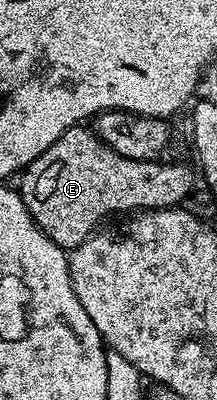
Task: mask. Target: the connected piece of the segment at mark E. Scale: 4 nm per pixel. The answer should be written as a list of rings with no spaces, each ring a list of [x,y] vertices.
[[[80,125],[77,127],[71,127],[65,133],[61,133],[61,137],[57,137],[57,141],[53,141],[53,145],[49,145],[49,149],[45,149],[45,153],[41,153],[41,157],[37,157],[27,167],[24,167],[21,172],[21,178],[23,180],[17,183],[17,190],[19,195],[25,201],[25,205],[29,209],[29,213],[33,217],[33,221],[37,221],[37,225],[44,233],[53,240],[58,247],[64,249],[73,249],[77,245],[81,245],[87,240],[88,237],[95,234],[97,228],[100,226],[99,223],[102,219],[110,217],[114,211],[123,211],[119,213],[134,213],[136,211],[156,211],[159,207],[178,207],[184,202],[183,198],[190,193],[195,187],[195,177],[197,181],[197,175],[194,171],[190,171],[183,163],[163,163],[164,161],[152,161],[146,163],[145,161],[133,161],[129,157],[121,157],[111,148],[107,143],[104,143],[98,135],[95,134],[94,130],[90,126]]]

